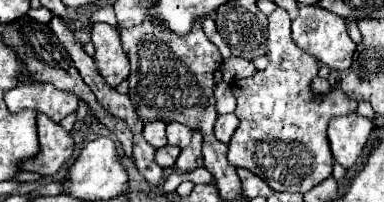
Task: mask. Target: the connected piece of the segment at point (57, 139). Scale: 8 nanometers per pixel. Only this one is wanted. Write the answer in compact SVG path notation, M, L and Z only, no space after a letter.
M45 114L37 116L37 128L39 128L41 152L39 156L25 160L21 168L27 172L39 172L43 176L57 174L59 168L73 156L75 148L73 132L65 130L59 122L51 120Z

